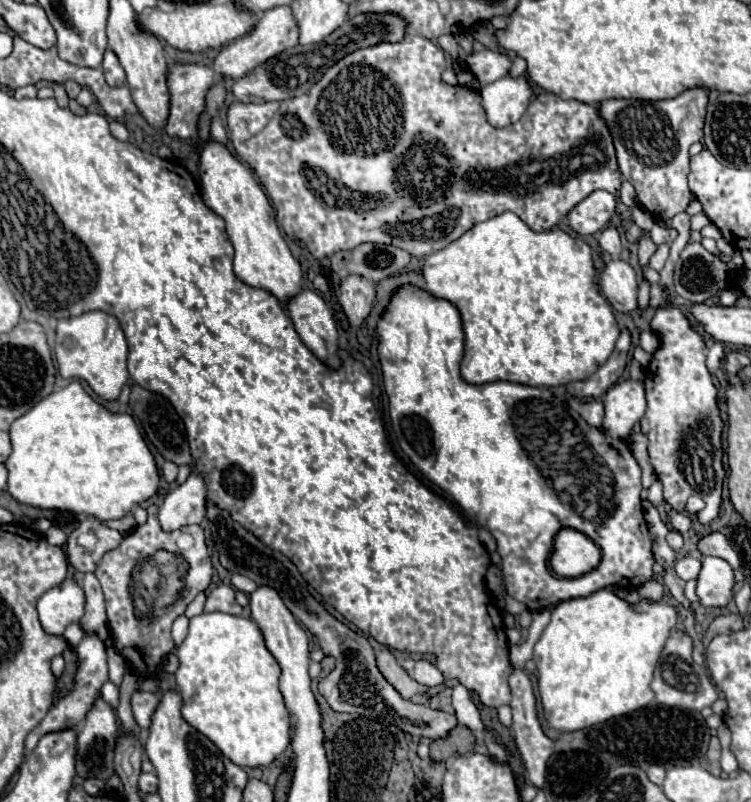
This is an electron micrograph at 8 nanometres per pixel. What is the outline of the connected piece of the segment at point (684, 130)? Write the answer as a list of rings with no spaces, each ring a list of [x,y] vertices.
[[[697,87],[663,101],[609,99],[599,103],[599,113],[613,135],[621,175],[635,187],[639,205],[661,221],[671,221],[689,207],[689,147],[703,139],[707,101],[707,89]]]

